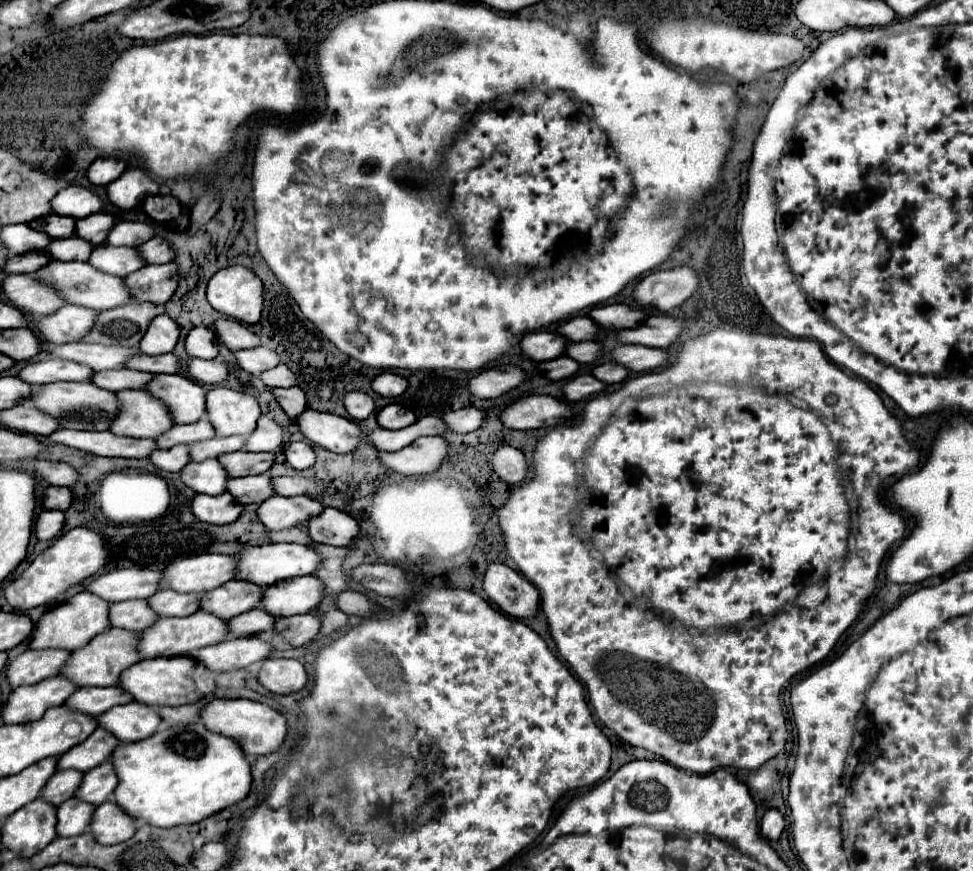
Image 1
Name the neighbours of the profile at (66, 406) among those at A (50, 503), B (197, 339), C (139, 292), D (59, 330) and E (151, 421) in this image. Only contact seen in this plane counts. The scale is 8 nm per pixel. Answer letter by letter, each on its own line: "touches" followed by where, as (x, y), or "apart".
A: apart
B: apart
C: apart
D: apart
E: touches (119, 409)

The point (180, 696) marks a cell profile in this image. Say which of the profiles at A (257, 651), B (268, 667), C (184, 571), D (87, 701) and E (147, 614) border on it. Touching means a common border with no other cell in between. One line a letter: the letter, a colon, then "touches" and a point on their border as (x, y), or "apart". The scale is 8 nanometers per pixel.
A: touches (201, 664)
B: apart
C: apart
D: touches (126, 691)
E: apart

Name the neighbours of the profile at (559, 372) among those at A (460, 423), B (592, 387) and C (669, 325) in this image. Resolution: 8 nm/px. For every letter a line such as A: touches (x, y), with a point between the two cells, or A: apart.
A: apart
B: touches (573, 375)
C: apart

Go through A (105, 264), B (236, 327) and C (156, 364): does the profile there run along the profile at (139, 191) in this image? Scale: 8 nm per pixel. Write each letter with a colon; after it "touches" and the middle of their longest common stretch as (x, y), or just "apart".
A: apart
B: apart
C: apart

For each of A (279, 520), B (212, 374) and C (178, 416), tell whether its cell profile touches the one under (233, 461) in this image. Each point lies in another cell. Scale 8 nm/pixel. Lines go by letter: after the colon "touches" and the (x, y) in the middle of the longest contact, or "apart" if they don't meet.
A: apart
B: apart
C: apart

